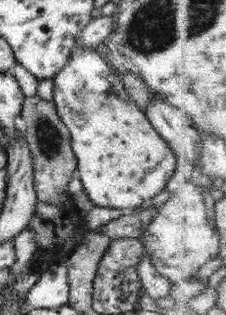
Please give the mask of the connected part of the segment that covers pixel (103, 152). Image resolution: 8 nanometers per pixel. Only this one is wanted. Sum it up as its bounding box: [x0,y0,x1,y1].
[52,46,177,211]

